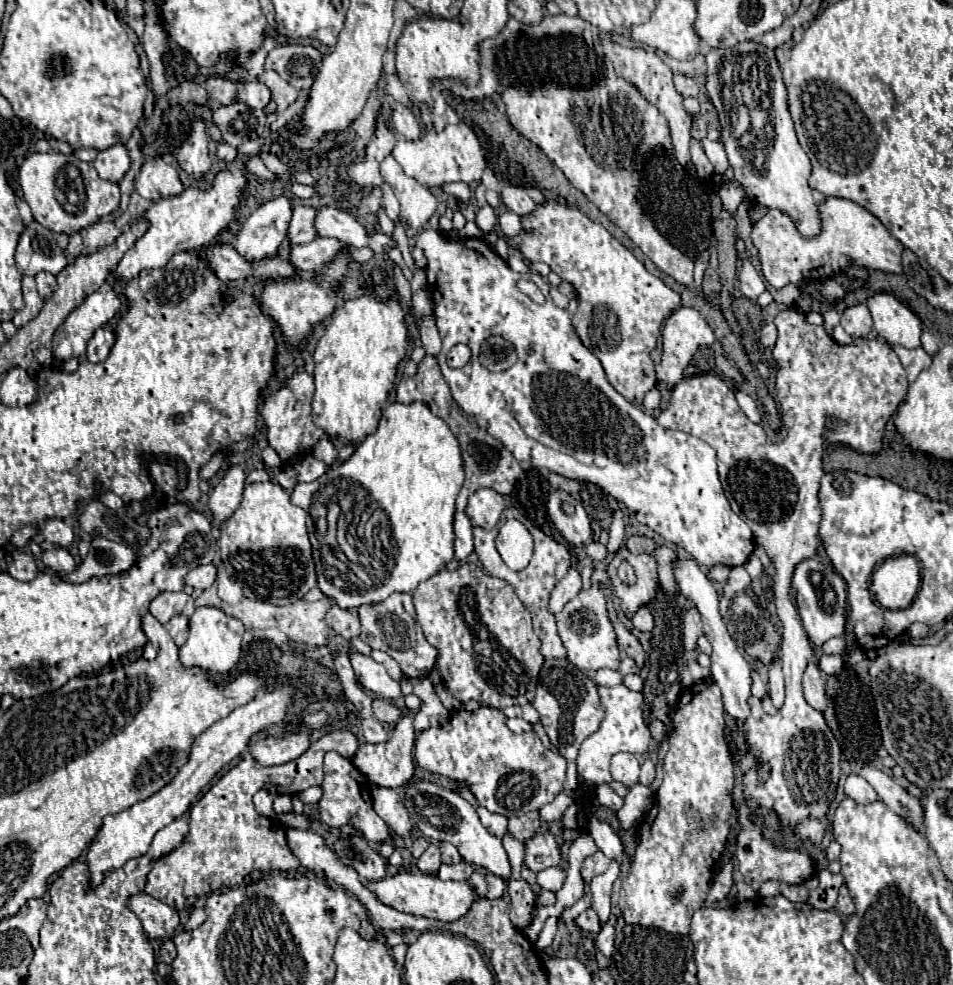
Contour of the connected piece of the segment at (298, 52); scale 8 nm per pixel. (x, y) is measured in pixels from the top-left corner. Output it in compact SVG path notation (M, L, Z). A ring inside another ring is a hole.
M280 44L268 54L266 68L278 72L296 90L302 90L314 84L320 62L322 54L310 44Z

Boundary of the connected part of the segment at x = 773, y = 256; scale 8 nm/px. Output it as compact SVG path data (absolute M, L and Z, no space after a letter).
M826 198L822 204L818 204L818 212L822 216L822 230L810 238L800 236L792 218L774 208L752 224L750 238L758 248L762 274L774 288L782 288L790 282L798 284L802 278L824 282L832 278L832 272L842 274L848 270L848 266L860 266L870 272L882 270L902 274L900 254L904 246L866 208L844 198Z

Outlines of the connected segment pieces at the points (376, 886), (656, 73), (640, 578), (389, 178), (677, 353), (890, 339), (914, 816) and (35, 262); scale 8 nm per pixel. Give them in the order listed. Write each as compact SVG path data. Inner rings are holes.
M400 870L398 874L384 878L384 880L372 880L366 884L370 892L376 894L376 898L392 906L400 912L414 914L414 916L424 916L432 920L442 920L442 922L454 922L460 916L464 916L472 902L474 902L474 890L468 882L454 882L454 880L440 880L434 874L422 874L422 872L410 872L410 870Z
M600 40L604 54L612 60L614 70L618 76L622 76L624 80L628 80L632 86L636 86L640 90L640 94L660 110L660 114L668 120L668 128L670 128L670 136L672 136L672 144L674 144L674 156L678 158L678 162L682 166L690 164L690 150L688 150L688 142L690 142L690 130L692 130L692 120L690 114L684 110L682 106L682 94L676 90L674 80L672 80L672 70L668 68L668 64L654 52L654 50L644 50L644 48L628 48L622 46L618 42L612 40Z
M622 546L616 552L614 560L608 564L608 576L612 578L612 584L614 584L616 596L620 600L620 606L622 606L622 610L624 610L624 614L628 618L632 618L632 614L640 606L648 604L656 596L658 572L656 572L656 562L654 562L652 554L632 554ZM622 560L630 562L634 566L634 570L636 570L636 584L634 586L622 584L622 580L616 574Z
M394 156L384 158L380 164L382 178L392 186L398 202L400 202L400 214L412 228L422 228L430 216L436 212L436 198L434 194L418 184L414 178L406 176L402 166L394 160Z
M678 308L672 312L672 316L666 320L664 330L662 330L662 362L656 366L656 378L668 384L678 384L682 380L682 370L690 364L694 352L700 346L710 346L714 344L714 332L708 326L708 322L696 312L694 308Z
M880 292L868 298L868 308L878 336L888 344L900 344L906 348L920 346L922 322L906 304L896 300L892 294Z
M864 766L860 770L860 774L870 782L870 786L878 792L880 800L892 810L896 812L900 818L904 818L908 822L910 828L914 828L916 832L922 832L922 816L924 816L924 808L920 798L912 796L906 788L902 788L896 780L892 780L888 774L876 770L874 766Z
M32 222L24 228L18 240L16 266L22 274L36 276L38 272L50 272L56 276L68 266L68 260L64 250L58 248L54 232L48 232L38 222Z

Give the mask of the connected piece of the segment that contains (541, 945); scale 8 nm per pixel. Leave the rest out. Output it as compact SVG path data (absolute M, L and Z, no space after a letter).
M548 918L540 936L536 938L534 942L534 948L538 952L544 952L548 946L552 946L552 940L554 940L554 934L556 934L556 928L558 928L558 918Z

